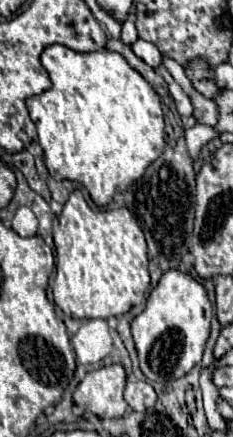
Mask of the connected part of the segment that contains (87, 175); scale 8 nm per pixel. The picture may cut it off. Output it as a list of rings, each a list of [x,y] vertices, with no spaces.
[[[61,44],[47,46],[41,64],[49,72],[53,86],[27,100],[29,116],[37,128],[37,142],[43,148],[45,166],[55,180],[77,180],[83,184],[97,206],[107,206],[117,192],[129,188],[145,168],[155,162],[165,148],[161,102],[151,84],[133,70],[127,60],[109,50],[73,52]]]

